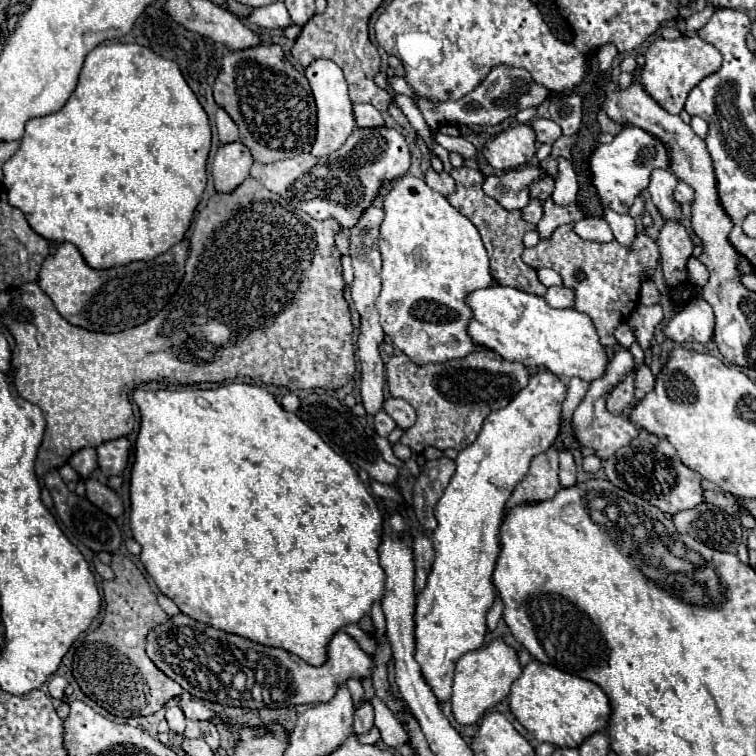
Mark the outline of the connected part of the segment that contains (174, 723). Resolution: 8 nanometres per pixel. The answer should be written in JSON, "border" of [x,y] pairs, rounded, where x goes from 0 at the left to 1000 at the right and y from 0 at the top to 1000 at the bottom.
{"border":[[[226,934],[226,937],[218,939],[218,944],[221,944],[224,963],[229,968],[234,968],[234,971],[242,971],[242,966],[245,966],[245,944],[239,942],[239,937],[237,934]]]}

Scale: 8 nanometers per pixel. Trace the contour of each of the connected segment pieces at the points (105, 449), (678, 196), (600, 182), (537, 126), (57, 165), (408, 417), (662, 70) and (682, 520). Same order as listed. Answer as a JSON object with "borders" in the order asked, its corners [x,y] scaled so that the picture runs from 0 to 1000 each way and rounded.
{"borders":[[[[155,579],[155,582],[136,585],[126,595],[128,595],[131,622],[139,630],[155,630],[155,627],[163,624],[165,614],[168,614],[168,606],[171,606],[171,585],[168,585],[168,579]]],[[[898,241],[893,249],[893,265],[901,270],[914,270],[917,267],[917,249],[909,246],[906,241]]],[[[840,167],[824,169],[811,188],[792,190],[782,206],[779,206],[779,228],[782,228],[782,243],[787,246],[795,272],[813,278],[816,283],[829,283],[837,265],[856,249],[858,233],[866,222],[885,222],[882,198],[880,193],[856,177],[853,172],[845,172]]],[[[710,156],[710,159],[702,161],[702,169],[708,172],[710,188],[726,188],[726,190],[731,190],[742,180],[742,172],[739,172],[739,167],[731,159]]],[[[134,58],[128,63],[123,63],[110,85],[110,93],[104,98],[104,108],[99,122],[91,127],[91,132],[86,135],[86,140],[65,153],[54,153],[54,156],[44,156],[36,161],[33,167],[33,180],[28,183],[28,193],[25,198],[4,217],[4,243],[9,251],[9,265],[15,272],[25,275],[38,299],[57,312],[60,317],[67,320],[94,320],[104,328],[107,339],[112,341],[112,347],[126,354],[126,357],[142,357],[149,352],[165,352],[181,344],[200,344],[216,333],[221,333],[224,328],[229,328],[234,320],[242,317],[245,307],[250,304],[250,296],[255,291],[258,275],[266,265],[266,257],[274,246],[274,228],[271,228],[271,217],[274,217],[274,206],[279,198],[279,169],[276,169],[276,156],[269,146],[269,140],[263,138],[261,127],[255,124],[255,119],[250,116],[250,111],[245,108],[237,87],[229,79],[221,79],[210,71],[205,71],[197,63],[181,61],[181,58]]],[[[509,526],[507,542],[525,558],[528,566],[544,566],[549,561],[549,542],[530,526]]],[[[901,48],[896,53],[869,50],[858,58],[853,69],[853,87],[848,98],[848,111],[872,135],[885,151],[898,151],[906,140],[906,132],[917,114],[922,114],[933,101],[943,98],[954,87],[954,71],[938,56],[930,56],[925,48]]],[[[935,664],[893,680],[890,693],[898,706],[911,706],[922,717],[951,730],[975,733],[983,714],[983,696],[978,685]]]]}

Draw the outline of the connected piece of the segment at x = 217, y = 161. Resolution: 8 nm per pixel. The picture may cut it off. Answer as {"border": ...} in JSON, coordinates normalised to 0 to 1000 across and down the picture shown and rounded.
{"border":[[[321,188],[292,190],[279,220],[279,230],[284,235],[284,251],[306,254],[316,246],[327,233],[335,217],[335,206]]]}

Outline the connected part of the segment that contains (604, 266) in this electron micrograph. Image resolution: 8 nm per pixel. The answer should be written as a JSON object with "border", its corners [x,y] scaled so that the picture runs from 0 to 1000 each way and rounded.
{"border":[[[739,299],[729,317],[713,317],[708,328],[694,328],[692,347],[702,354],[731,354],[745,368],[745,378],[758,384],[758,407],[776,415],[790,437],[792,452],[798,458],[813,458],[811,437],[816,429],[827,426],[845,402],[848,362],[864,362],[872,344],[869,320],[858,312],[843,312],[837,331],[824,328],[816,317],[806,323],[790,323],[766,315],[755,299]]]}

